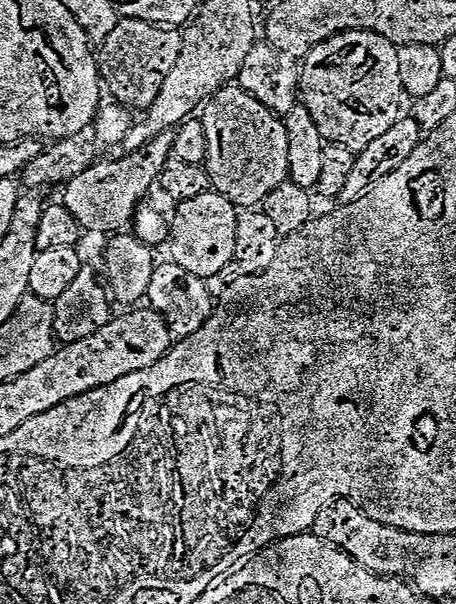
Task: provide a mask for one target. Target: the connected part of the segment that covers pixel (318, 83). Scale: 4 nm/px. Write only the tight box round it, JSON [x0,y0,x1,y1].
[300,30,404,152]

